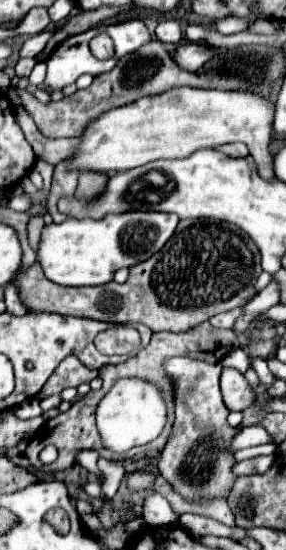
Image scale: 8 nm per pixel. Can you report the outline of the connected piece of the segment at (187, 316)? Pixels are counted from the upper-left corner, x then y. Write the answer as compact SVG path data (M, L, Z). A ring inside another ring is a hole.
M188 218L180 220L172 240L156 252L146 262L130 268L130 278L124 284L110 282L104 286L90 286L90 288L66 288L60 284L52 284L44 272L40 262L36 260L26 272L18 272L16 284L22 292L22 302L28 310L34 312L58 312L62 316L80 316L92 318L102 322L114 324L144 324L152 332L184 332L184 328L194 328L194 324L210 320L214 314L228 312L232 308L246 306L256 296L256 280L262 272L260 266L260 252L256 244L244 234L224 222L204 220L204 218Z

